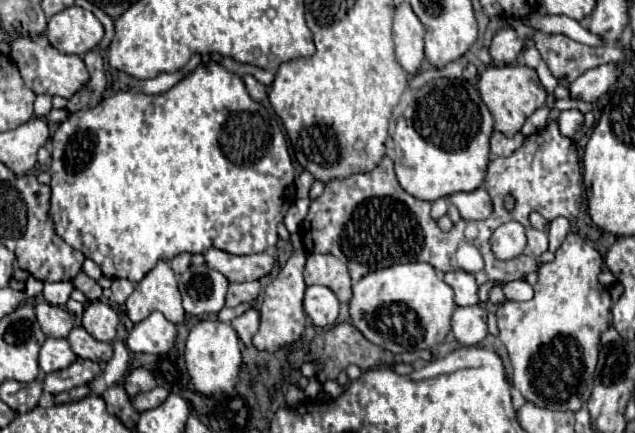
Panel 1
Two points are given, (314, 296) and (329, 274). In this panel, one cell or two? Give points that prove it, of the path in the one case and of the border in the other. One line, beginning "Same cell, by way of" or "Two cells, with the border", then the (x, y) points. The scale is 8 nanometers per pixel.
Two cells, with the border (308, 286), (324, 285), (325, 287), (329, 287), (329, 289), (331, 289), (331, 291), (335, 293), (337, 299), (341, 302), (342, 305)

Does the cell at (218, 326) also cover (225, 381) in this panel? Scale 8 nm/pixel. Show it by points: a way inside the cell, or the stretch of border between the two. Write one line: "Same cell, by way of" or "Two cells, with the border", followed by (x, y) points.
Same cell, by way of (217, 356)

